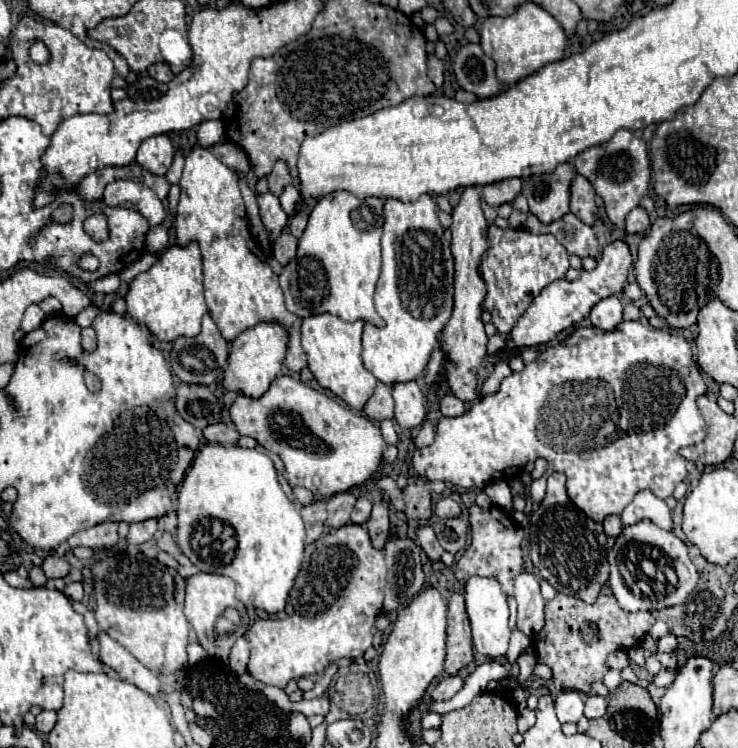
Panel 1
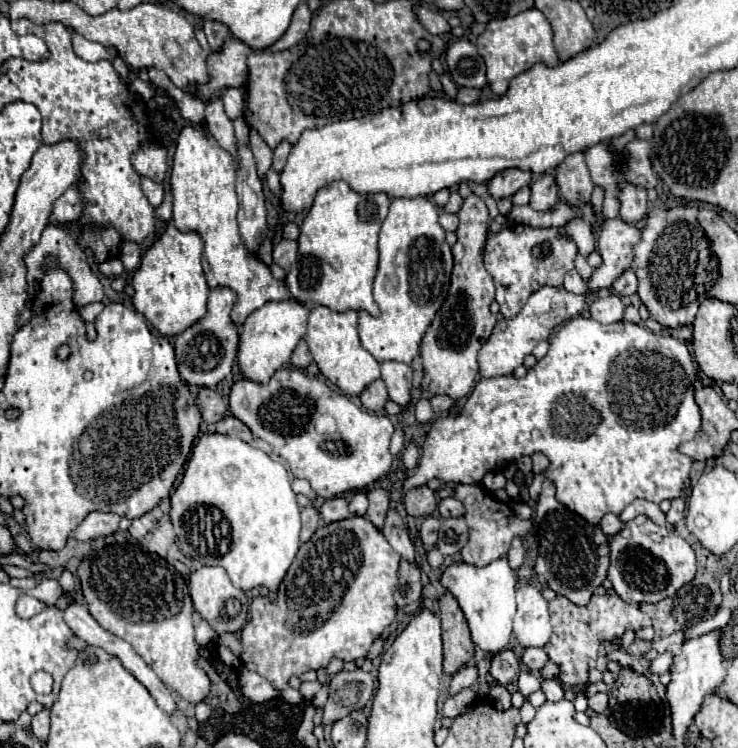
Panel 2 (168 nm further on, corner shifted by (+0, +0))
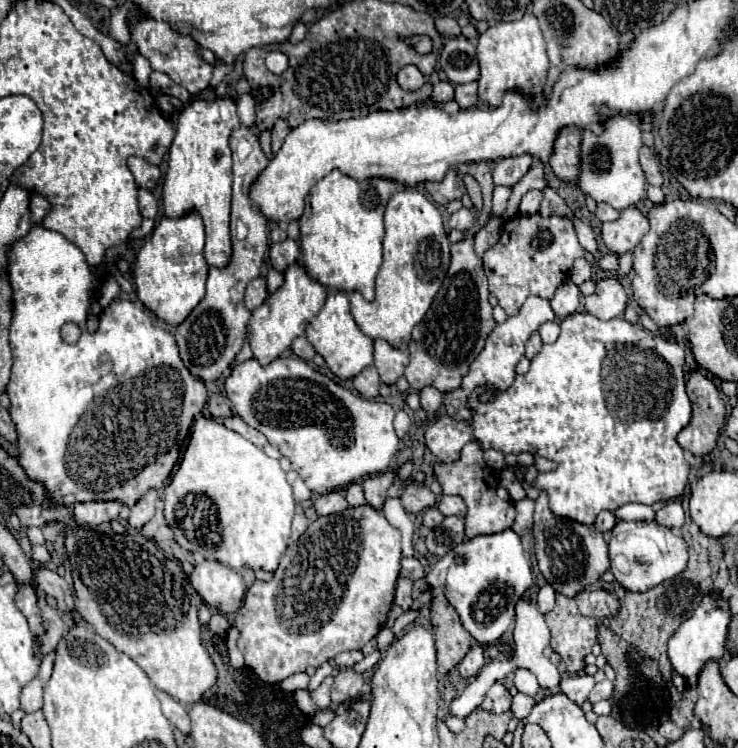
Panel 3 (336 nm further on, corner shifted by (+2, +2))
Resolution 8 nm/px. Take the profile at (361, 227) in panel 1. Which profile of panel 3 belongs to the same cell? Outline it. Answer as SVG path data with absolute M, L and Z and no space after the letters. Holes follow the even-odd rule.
M332 170L312 186L300 218L300 264L312 280L330 290L360 292L366 300L372 300L374 278L382 264L382 216L394 190L396 182L392 180L356 182L340 170Z

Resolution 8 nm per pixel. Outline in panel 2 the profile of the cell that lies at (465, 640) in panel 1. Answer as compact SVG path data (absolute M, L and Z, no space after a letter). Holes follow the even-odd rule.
M446 592L438 600L442 618L442 642L444 642L444 674L452 676L458 668L474 658L474 642L470 638L468 622L456 602L456 598Z

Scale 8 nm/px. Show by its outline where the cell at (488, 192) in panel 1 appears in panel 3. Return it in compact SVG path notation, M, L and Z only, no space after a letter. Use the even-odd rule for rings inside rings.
M516 156L516 158L504 158L494 164L492 170L492 180L494 186L508 186L512 188L532 166L532 156Z

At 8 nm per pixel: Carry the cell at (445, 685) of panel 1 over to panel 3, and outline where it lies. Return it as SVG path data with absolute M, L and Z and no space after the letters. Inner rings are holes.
M476 644L472 646L472 650L464 656L464 660L458 664L458 670L460 670L460 676L464 678L474 678L480 668L484 666L484 656L482 656L482 646Z

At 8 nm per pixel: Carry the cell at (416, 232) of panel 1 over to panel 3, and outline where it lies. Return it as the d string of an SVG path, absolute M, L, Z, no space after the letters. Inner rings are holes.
M412 188L396 192L388 200L384 228L384 262L376 276L374 302L366 302L358 292L350 292L348 298L354 322L368 338L382 338L388 340L392 348L400 348L410 342L412 328L424 318L446 278L450 264L450 242L436 206Z

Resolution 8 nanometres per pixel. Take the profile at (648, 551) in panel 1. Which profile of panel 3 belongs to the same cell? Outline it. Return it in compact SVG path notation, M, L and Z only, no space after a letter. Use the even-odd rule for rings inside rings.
M620 520L612 530L610 540L610 572L628 592L648 592L654 586L676 578L686 570L688 544L682 536L672 534L670 528L658 522L624 522Z

